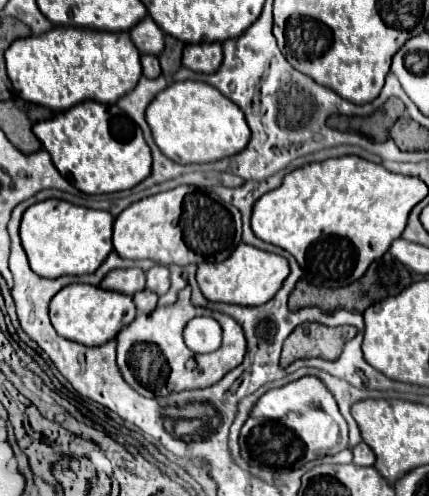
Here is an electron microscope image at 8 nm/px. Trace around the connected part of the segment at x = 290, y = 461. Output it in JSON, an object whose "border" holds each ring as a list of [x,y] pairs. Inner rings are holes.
{"border":[[[303,376],[259,398],[241,428],[239,444],[245,460],[273,472],[287,472],[315,458],[345,450],[349,446],[347,422],[339,414],[339,406],[323,382],[315,376]]]}

